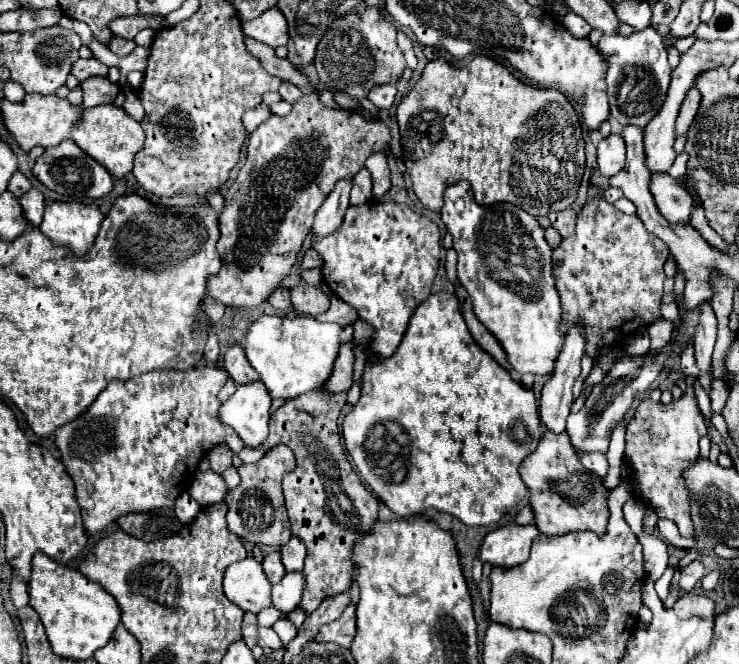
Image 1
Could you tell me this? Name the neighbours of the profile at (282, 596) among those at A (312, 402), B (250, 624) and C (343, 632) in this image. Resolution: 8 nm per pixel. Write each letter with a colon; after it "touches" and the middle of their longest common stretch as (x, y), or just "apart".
A: touches (303, 587)
B: apart
C: apart

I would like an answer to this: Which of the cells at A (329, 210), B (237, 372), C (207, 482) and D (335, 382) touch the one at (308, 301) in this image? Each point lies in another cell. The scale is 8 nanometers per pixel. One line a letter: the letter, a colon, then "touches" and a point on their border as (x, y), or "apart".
A: apart
B: apart
C: apart
D: apart

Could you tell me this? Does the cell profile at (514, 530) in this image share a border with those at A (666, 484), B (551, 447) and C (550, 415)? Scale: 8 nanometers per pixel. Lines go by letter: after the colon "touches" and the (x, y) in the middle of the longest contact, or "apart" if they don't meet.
A: apart
B: touches (538, 529)
C: apart

